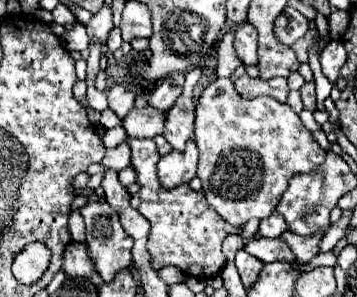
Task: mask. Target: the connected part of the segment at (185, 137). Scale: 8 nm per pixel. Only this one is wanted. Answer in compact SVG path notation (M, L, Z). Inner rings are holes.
M191 69L185 73L185 87L181 97L175 101L173 109L169 109L165 117L165 139L171 143L173 149L183 151L185 143L193 137L193 125L195 125L195 103L193 103L193 87L201 79L203 71Z

